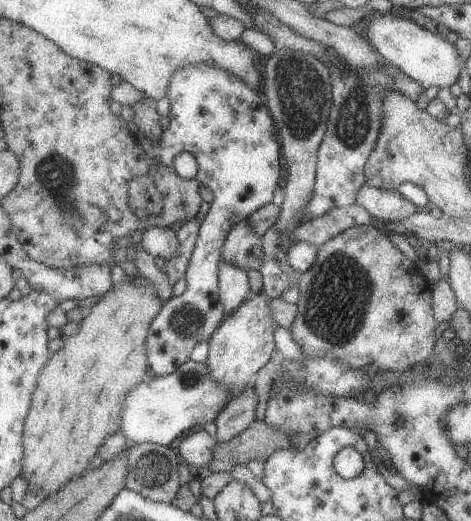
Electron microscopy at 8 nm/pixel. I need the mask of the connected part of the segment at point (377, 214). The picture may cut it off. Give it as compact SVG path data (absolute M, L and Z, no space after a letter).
M366 183L357 192L355 205L366 209L372 218L384 222L402 220L422 210L401 197L397 190L373 188Z

